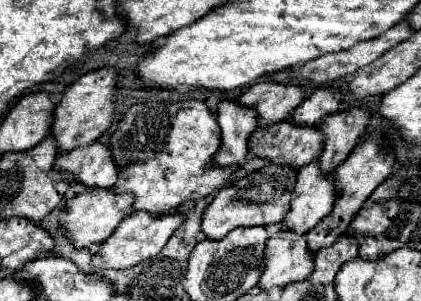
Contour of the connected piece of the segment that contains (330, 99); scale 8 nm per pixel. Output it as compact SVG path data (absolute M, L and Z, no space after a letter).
M322 87L322 89L316 89L306 101L302 101L290 121L294 125L318 125L318 121L322 121L322 117L330 115L330 113L336 113L340 109L340 91L336 89L328 89L328 87Z

